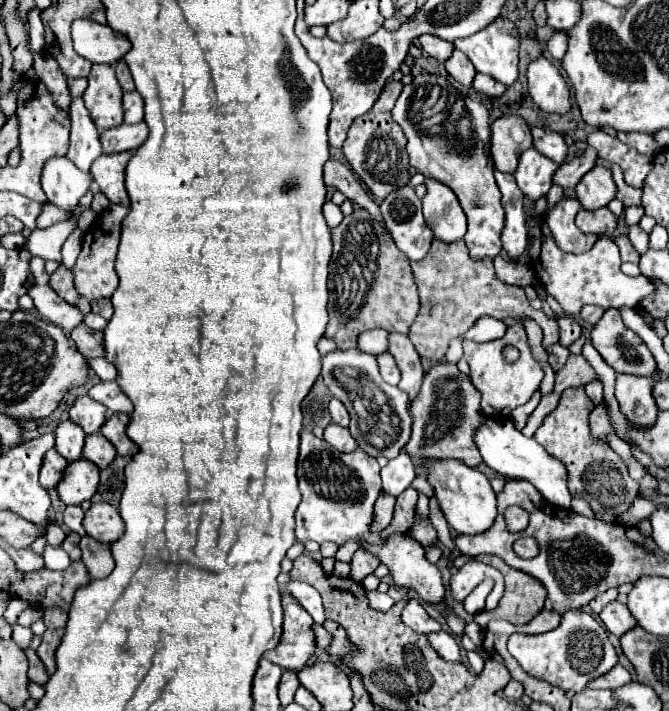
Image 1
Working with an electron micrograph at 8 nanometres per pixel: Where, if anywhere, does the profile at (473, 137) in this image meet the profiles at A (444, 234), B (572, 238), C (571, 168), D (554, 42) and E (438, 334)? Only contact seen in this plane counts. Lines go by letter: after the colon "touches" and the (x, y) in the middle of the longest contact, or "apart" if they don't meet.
A: touches (457, 199)
B: apart
C: apart
D: apart
E: touches (471, 256)

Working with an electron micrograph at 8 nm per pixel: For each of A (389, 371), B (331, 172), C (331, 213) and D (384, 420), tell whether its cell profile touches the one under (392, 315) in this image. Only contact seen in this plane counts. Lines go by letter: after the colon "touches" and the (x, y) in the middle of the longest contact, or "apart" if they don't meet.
A: apart
B: touches (371, 216)
C: touches (338, 223)
D: touches (347, 349)

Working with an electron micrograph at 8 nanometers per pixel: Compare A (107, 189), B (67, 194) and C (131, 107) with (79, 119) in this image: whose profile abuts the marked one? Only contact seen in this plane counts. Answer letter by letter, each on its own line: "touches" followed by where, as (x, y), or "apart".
A: touches (93, 161)
B: touches (75, 164)
C: apart

